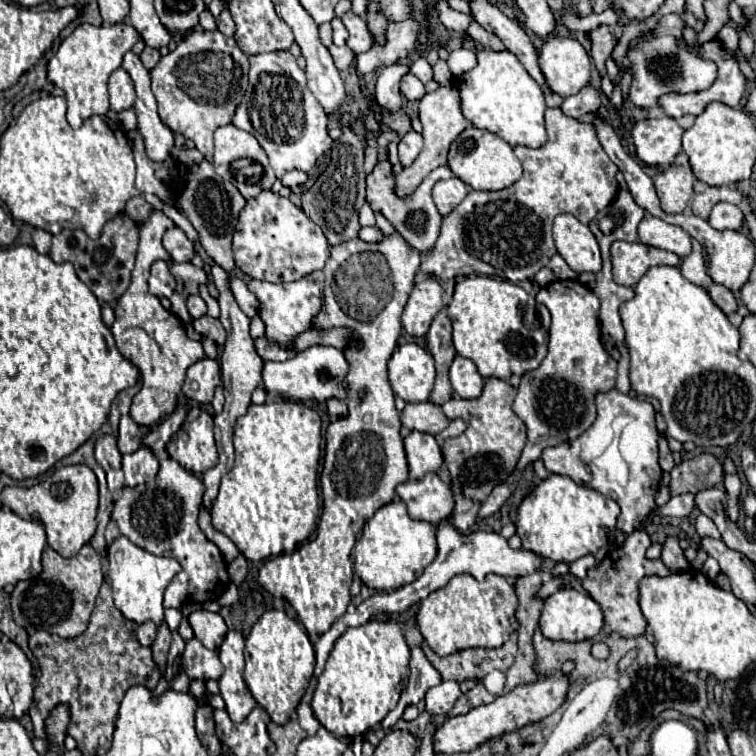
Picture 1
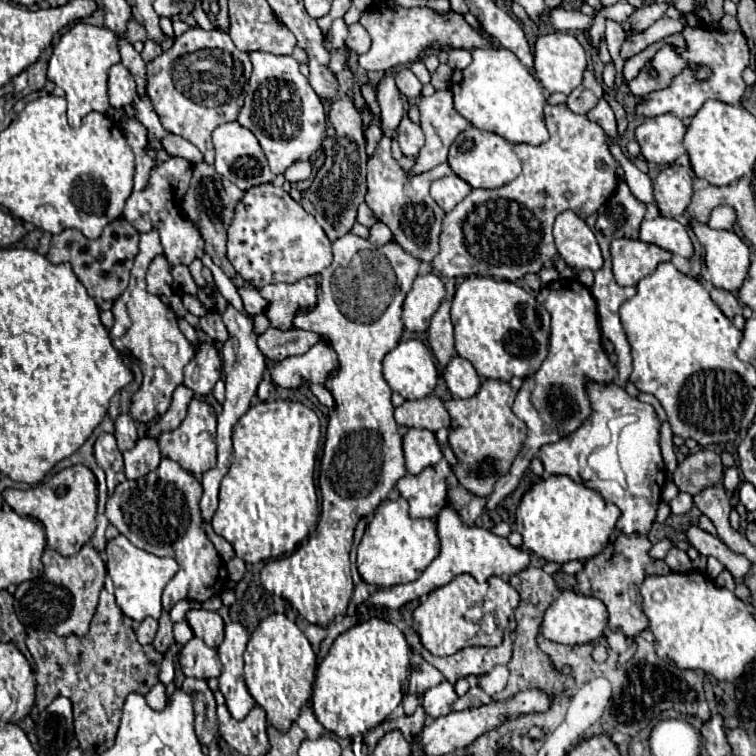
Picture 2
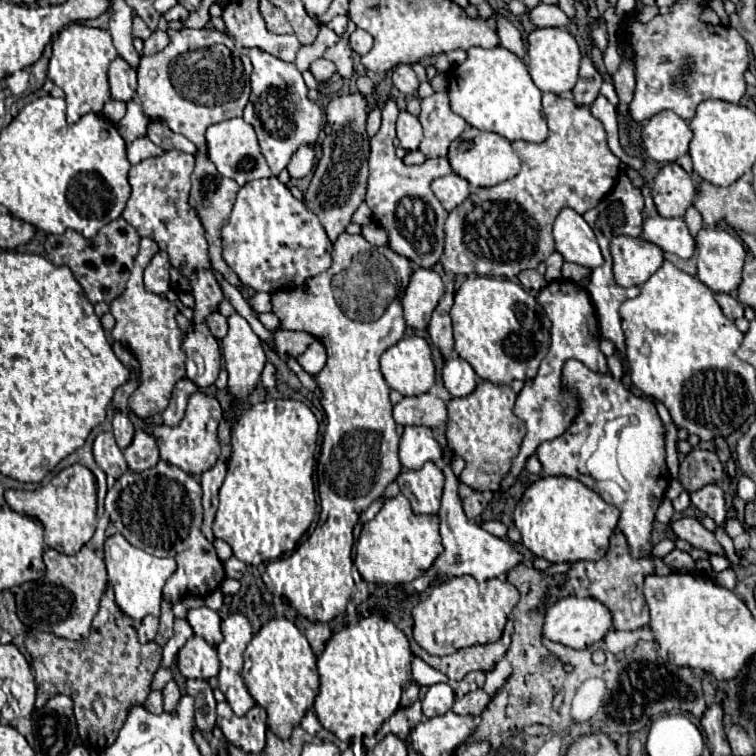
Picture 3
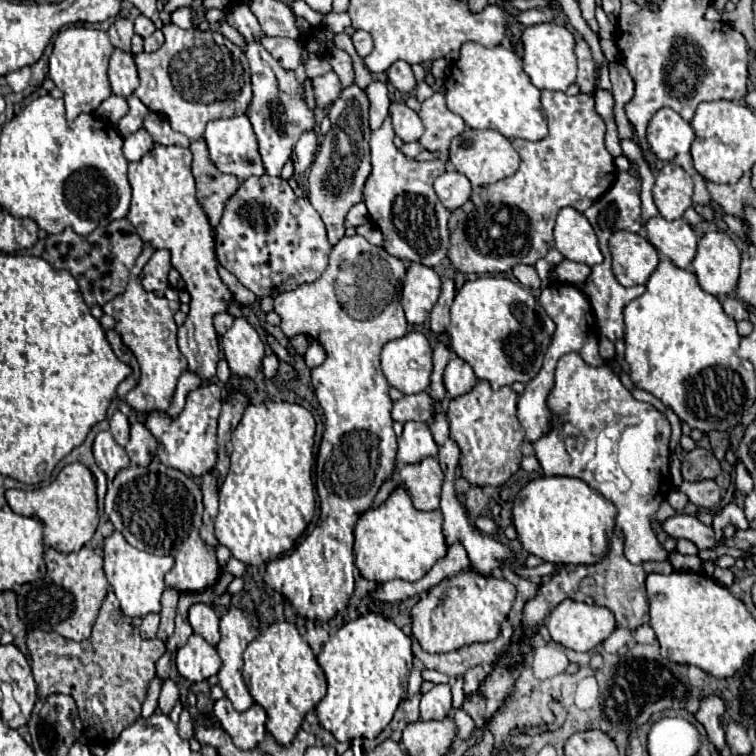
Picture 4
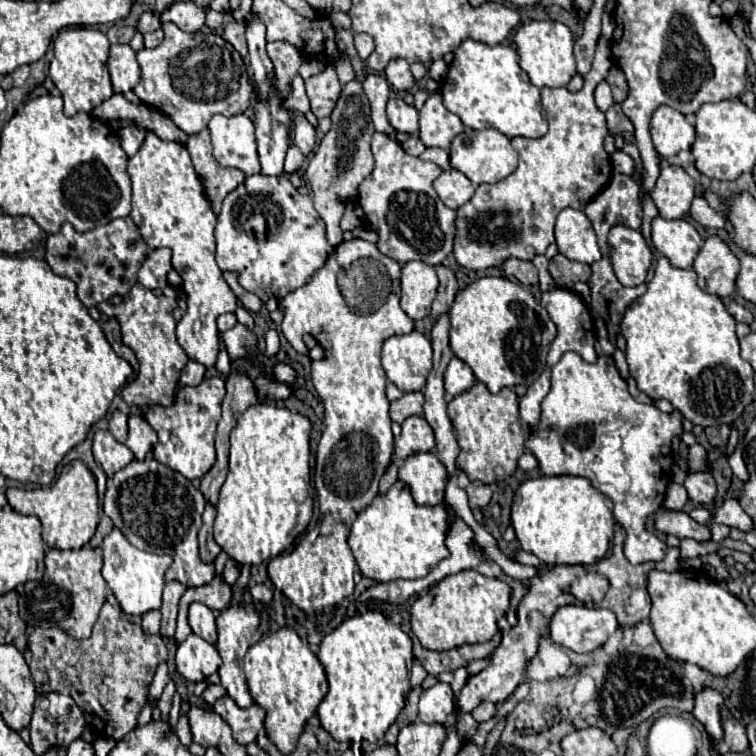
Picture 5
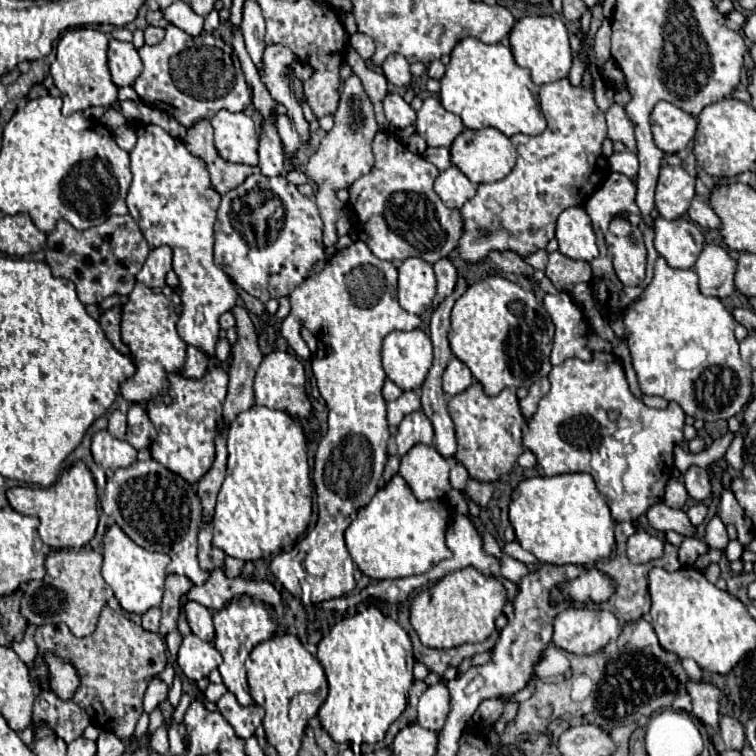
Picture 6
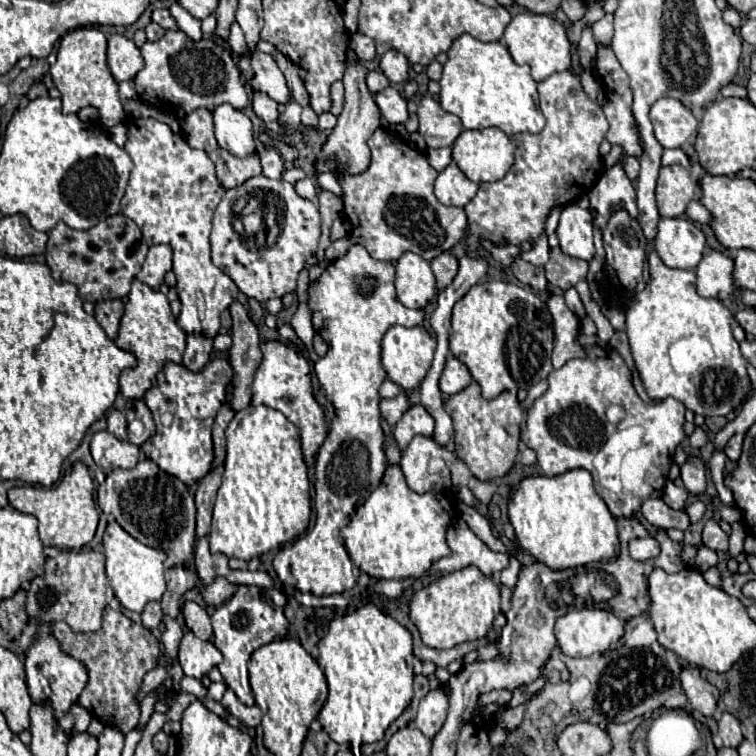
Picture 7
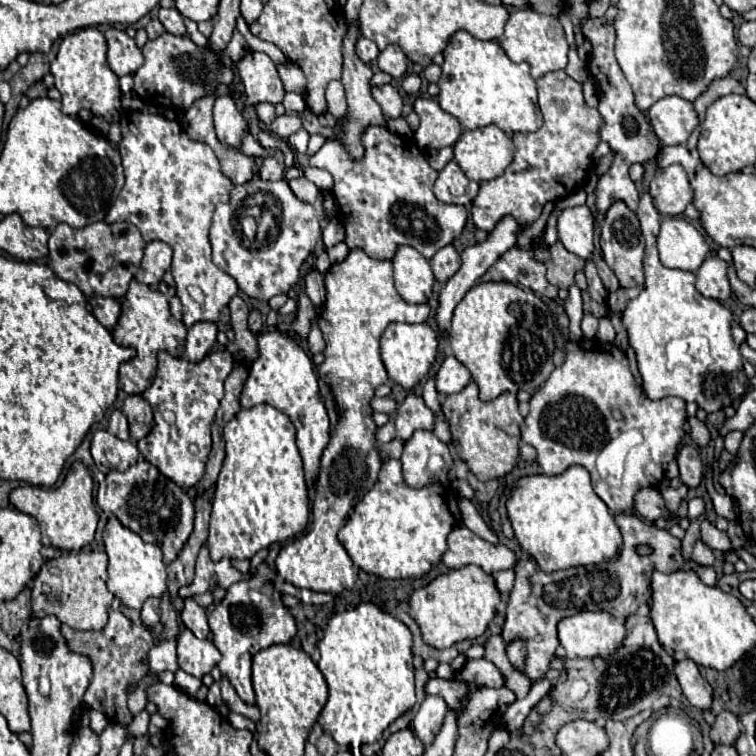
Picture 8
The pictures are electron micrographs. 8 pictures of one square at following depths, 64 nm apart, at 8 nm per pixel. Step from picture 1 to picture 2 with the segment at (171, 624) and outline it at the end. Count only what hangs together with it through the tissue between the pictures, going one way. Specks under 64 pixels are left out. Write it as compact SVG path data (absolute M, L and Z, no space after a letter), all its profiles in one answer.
M181 600L178 603L176 603L173 608L169 611L170 618L172 620L172 623L175 624L176 622L182 621L186 617L186 613L192 609L195 608L200 609L202 607L202 603L191 600Z

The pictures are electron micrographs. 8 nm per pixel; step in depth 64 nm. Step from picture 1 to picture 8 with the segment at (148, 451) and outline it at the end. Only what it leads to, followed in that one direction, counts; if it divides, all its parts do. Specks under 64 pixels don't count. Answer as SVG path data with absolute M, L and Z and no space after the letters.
M140 394L128 396L124 400L122 412L128 418L130 436L134 440L140 440L150 432L150 428L152 428L152 408Z

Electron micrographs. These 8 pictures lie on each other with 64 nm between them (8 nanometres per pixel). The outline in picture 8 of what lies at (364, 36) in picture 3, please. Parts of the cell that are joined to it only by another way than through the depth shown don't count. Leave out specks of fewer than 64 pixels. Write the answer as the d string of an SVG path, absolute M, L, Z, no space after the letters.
M360 38L358 42L356 42L356 54L358 54L358 58L362 60L362 62L372 62L376 56L378 56L378 46L372 42L372 40L368 40L368 38Z

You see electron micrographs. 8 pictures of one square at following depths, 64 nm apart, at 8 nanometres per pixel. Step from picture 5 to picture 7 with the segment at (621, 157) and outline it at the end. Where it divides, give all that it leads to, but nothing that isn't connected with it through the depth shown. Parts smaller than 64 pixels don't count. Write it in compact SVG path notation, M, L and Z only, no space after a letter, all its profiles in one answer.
M622 156L622 164L624 164L624 170L628 174L630 180L636 180L638 172L640 172L640 164L636 158L630 158L630 156Z

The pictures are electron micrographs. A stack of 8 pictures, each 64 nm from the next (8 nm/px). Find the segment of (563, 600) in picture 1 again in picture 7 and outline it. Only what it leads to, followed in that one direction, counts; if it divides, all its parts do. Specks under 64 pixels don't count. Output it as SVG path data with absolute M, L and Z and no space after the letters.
M576 610L558 618L556 640L572 658L606 652L624 634L624 620L606 610Z

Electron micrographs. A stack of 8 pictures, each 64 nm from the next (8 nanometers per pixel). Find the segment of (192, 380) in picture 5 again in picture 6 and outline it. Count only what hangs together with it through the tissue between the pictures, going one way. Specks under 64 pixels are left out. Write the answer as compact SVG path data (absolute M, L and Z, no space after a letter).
M188 346L186 364L182 368L182 374L188 378L202 378L206 370L208 370L208 354L200 352L200 348Z

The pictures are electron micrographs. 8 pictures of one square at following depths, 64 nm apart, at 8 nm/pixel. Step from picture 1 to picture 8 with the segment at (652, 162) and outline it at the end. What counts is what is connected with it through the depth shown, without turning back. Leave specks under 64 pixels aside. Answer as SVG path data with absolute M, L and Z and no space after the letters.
M666 96L654 102L648 110L648 118L664 146L686 144L688 136L698 126L694 104L680 96Z

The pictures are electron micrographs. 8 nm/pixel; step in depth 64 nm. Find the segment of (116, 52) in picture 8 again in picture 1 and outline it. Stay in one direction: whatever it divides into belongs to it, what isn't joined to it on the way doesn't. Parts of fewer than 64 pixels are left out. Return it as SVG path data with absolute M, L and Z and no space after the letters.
M116 68L110 74L108 92L110 92L110 110L112 112L122 112L122 110L132 108L132 104L136 100L136 92L132 88L132 78L128 76L128 72L124 72L124 68Z

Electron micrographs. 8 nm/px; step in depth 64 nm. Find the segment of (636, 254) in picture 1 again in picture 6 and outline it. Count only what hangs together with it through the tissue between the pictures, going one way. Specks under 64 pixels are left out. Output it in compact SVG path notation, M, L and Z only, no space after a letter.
M616 216L606 232L606 248L620 282L624 286L638 286L644 280L646 268L646 248L640 226L632 226L622 216Z

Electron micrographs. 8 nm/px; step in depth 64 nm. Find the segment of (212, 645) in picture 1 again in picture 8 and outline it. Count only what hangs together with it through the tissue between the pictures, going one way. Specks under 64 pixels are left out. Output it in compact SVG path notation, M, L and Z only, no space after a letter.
M192 598L184 600L184 610L180 612L180 618L182 618L184 626L188 630L192 630L192 634L196 638L208 638L210 628L208 628L208 622L206 622L206 612Z

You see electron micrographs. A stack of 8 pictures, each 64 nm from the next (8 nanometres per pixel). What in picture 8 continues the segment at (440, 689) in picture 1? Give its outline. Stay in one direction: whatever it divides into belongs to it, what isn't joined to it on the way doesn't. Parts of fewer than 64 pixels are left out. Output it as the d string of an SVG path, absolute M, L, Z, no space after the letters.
M426 696L426 700L422 702L418 714L410 724L410 730L422 740L424 746L432 744L432 740L436 738L446 718L446 712L448 712L448 706L440 696Z

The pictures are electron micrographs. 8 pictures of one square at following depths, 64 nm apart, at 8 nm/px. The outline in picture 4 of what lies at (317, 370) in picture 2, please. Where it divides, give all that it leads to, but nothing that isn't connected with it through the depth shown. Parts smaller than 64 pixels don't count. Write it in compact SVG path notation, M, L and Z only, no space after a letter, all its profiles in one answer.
M314 342L314 344L308 348L308 352L304 354L304 358L306 358L306 364L308 364L310 368L314 368L314 366L320 366L320 364L324 362L326 352L324 352L324 348L322 348L318 342Z

